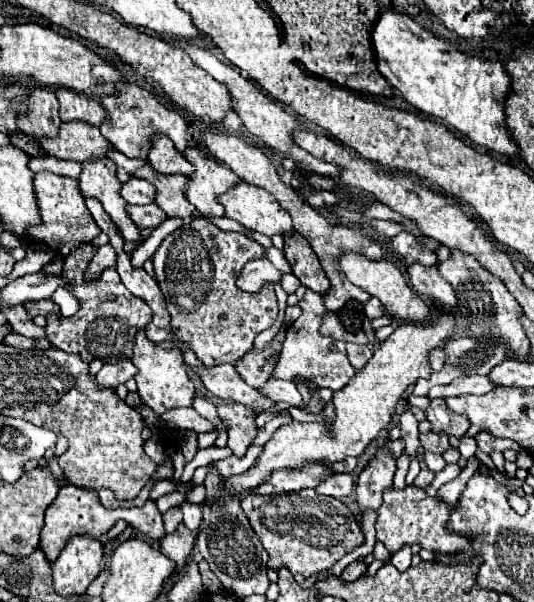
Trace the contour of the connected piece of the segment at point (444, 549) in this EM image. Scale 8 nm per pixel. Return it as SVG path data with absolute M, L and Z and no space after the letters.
M407 485L405 489L389 487L383 493L383 505L379 507L379 515L375 521L377 539L391 553L403 549L405 545L413 545L413 543L421 545L423 549L435 551L435 553L447 553L447 555L471 553L471 543L467 541L467 537L447 527L447 521L453 509L455 509L453 505L441 501L437 495L429 497L423 487L417 487L417 485Z

